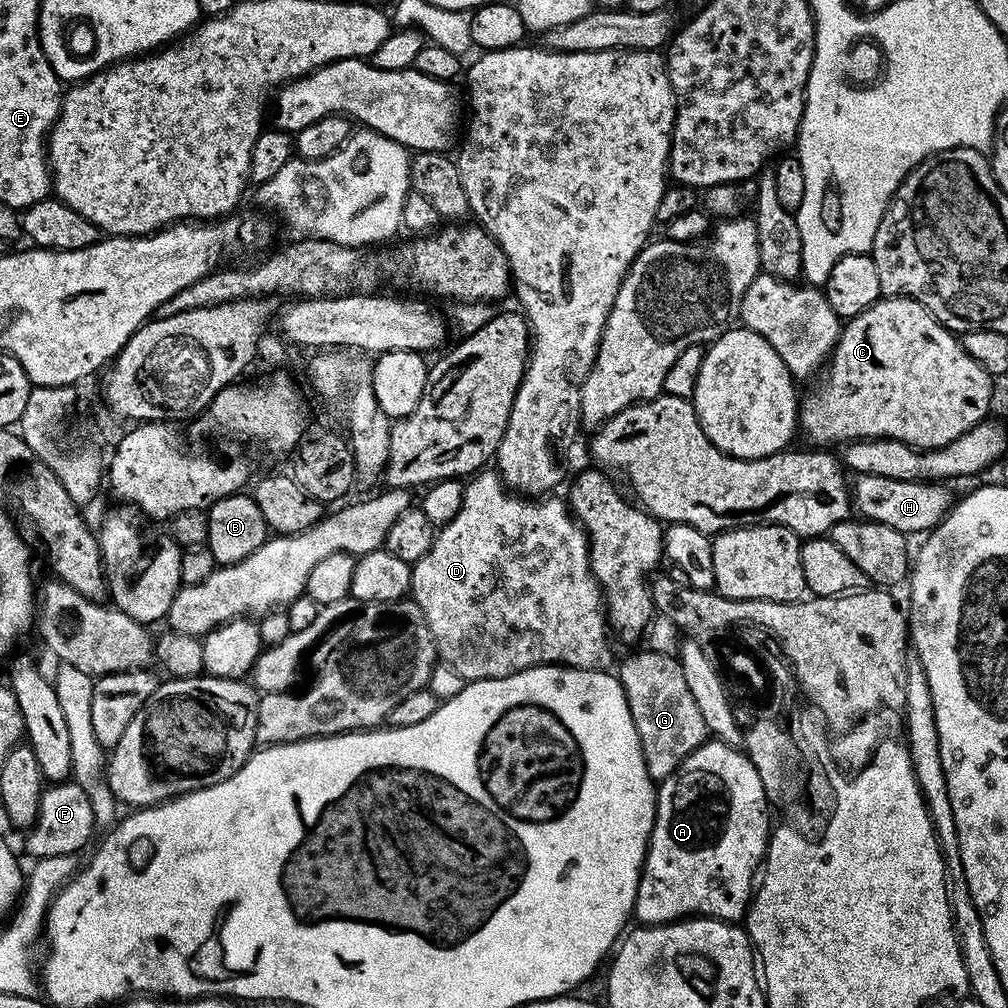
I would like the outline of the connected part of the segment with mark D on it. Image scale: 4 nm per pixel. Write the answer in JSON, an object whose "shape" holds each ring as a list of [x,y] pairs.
{"shape":[[[481,470],[464,484],[462,508],[449,524],[443,525],[437,531],[430,550],[416,564],[412,565],[411,599],[422,610],[426,622],[430,626],[430,634],[436,643],[436,650],[441,661],[444,660],[461,676],[461,681],[497,680],[518,674],[527,668],[541,666],[563,666],[565,668],[595,668],[603,669],[611,658],[608,649],[610,625],[606,619],[604,593],[600,584],[594,578],[592,567],[588,561],[588,537],[581,525],[570,515],[570,509],[563,499],[525,498],[520,494],[510,494],[505,488],[499,472]]]}

